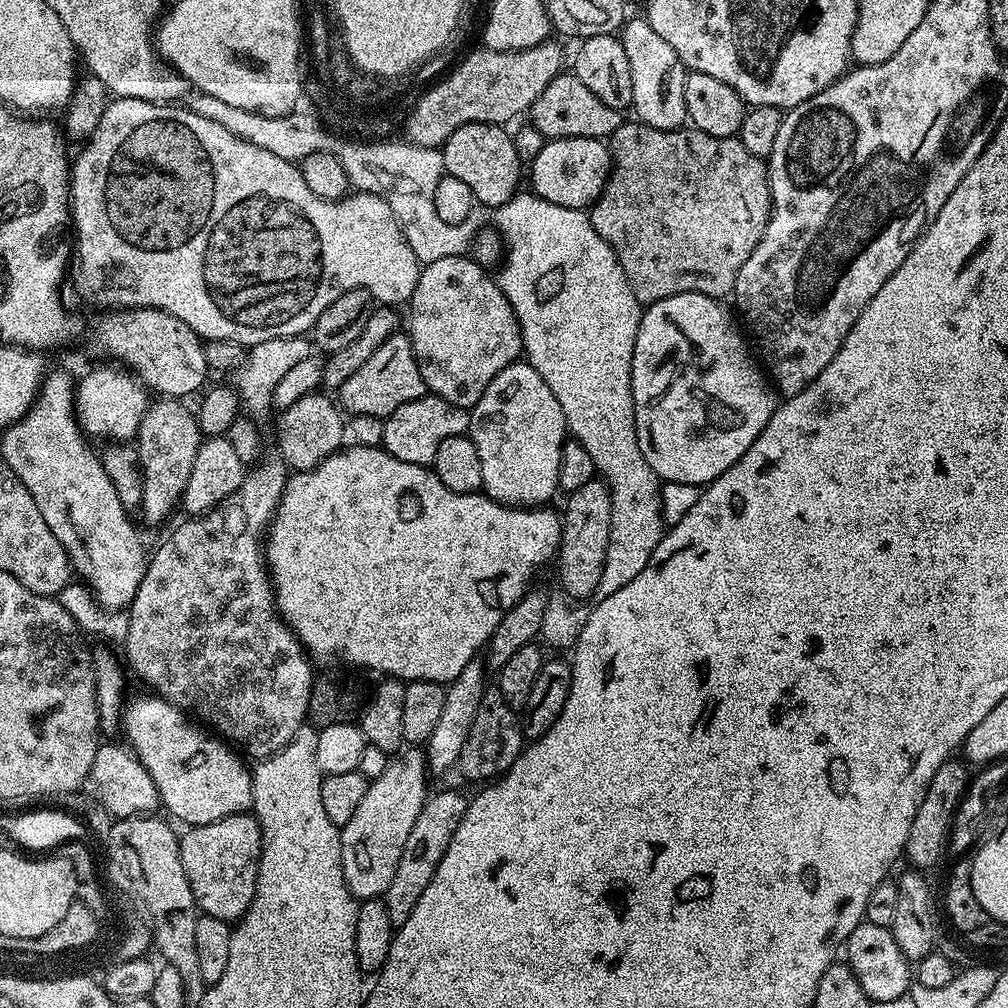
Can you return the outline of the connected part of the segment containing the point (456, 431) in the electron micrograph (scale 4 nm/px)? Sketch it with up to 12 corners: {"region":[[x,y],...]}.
{"region":[[425,394],[384,420],[383,449],[430,466],[469,409]]}

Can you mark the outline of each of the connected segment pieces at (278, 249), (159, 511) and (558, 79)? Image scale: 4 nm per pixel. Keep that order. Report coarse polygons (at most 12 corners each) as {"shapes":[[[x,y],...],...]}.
{"shapes":[[[187,106],[70,164],[70,288],[205,341],[407,305],[390,206]],[[151,403],[136,432],[144,497],[160,524],[181,503],[202,437],[193,409]],[[575,74],[554,77],[530,122],[548,140],[604,140],[622,123]]]}

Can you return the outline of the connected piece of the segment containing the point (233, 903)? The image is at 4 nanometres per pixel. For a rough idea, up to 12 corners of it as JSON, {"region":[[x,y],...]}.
{"region":[[255,815],[180,836],[197,909],[239,921],[256,893]]}

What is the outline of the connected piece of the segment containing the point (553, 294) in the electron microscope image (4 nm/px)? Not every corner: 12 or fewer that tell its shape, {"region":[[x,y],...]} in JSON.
{"region":[[585,209],[494,221],[526,363],[612,503],[595,595],[666,531],[642,458],[642,306]]}

